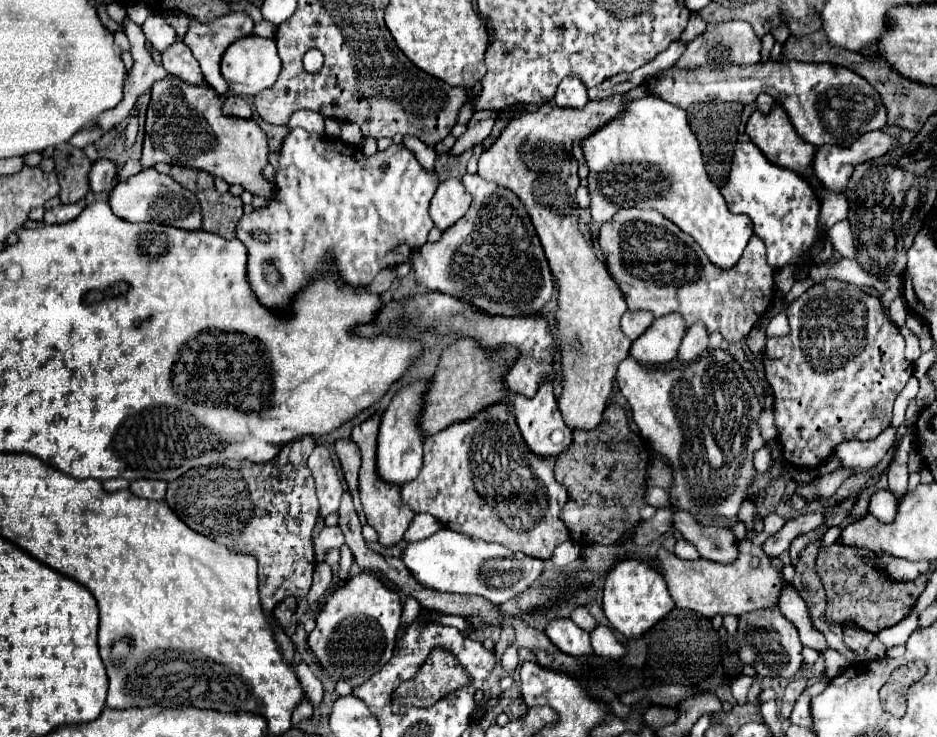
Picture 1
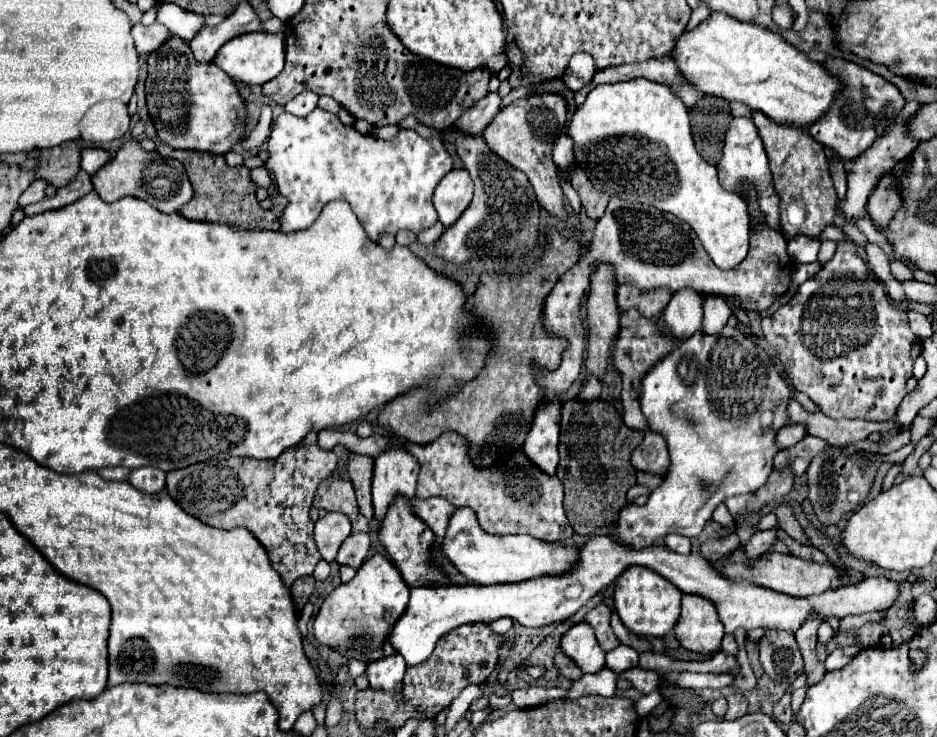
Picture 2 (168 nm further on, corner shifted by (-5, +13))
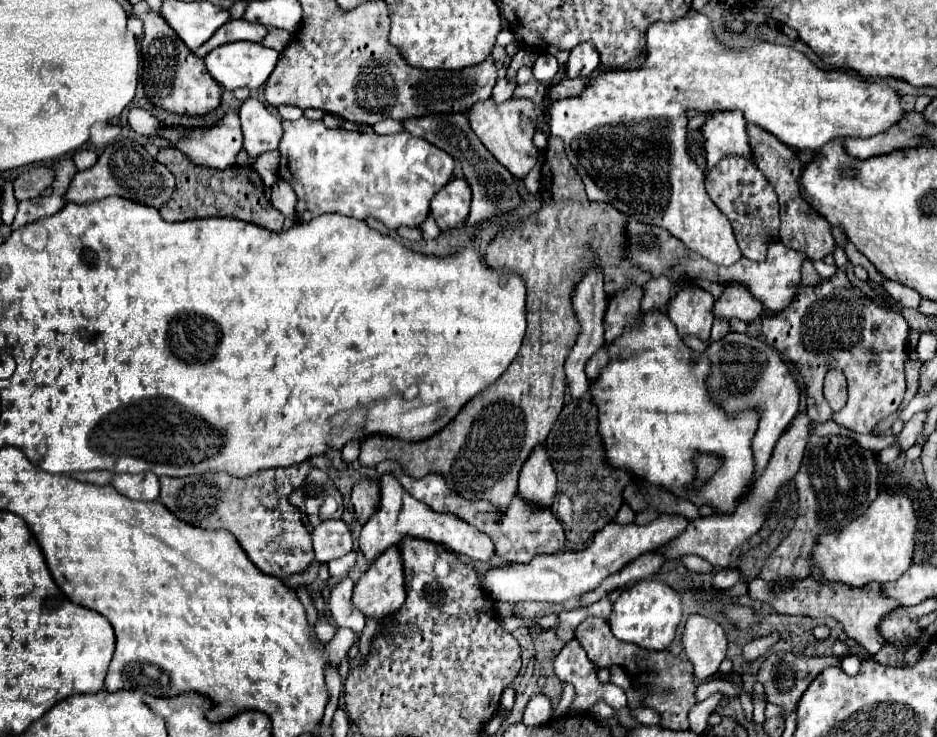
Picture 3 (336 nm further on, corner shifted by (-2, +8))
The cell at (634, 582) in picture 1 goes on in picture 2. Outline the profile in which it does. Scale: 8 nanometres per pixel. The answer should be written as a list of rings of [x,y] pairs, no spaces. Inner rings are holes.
[[[631,567],[623,571],[621,577],[617,579],[613,595],[615,611],[619,613],[621,623],[629,631],[645,637],[663,637],[667,631],[673,629],[673,625],[679,619],[681,597],[683,593],[675,589],[675,585],[671,585],[665,577],[659,577],[657,573],[651,573],[651,569],[643,567]]]

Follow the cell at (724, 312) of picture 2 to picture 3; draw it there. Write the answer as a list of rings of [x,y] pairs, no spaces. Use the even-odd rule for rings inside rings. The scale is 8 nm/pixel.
[[[726,286],[724,294],[714,302],[714,318],[720,320],[744,320],[752,322],[754,318],[760,316],[764,306],[744,288],[744,286]]]

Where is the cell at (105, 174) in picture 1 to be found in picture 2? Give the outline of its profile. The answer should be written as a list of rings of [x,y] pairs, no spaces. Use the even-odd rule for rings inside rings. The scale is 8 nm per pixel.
[[[91,147],[91,149],[83,149],[81,151],[81,169],[89,175],[93,175],[97,169],[101,169],[107,161],[109,161],[109,153],[103,151],[103,149],[97,149],[97,147]]]

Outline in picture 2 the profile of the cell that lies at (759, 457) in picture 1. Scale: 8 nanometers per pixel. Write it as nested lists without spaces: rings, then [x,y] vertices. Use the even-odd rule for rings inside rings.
[[[803,423],[787,425],[787,427],[783,427],[783,429],[777,433],[777,441],[779,441],[779,447],[781,447],[781,449],[789,449],[789,447],[793,447],[795,443],[799,443],[805,435],[807,435],[807,427],[805,427]]]

